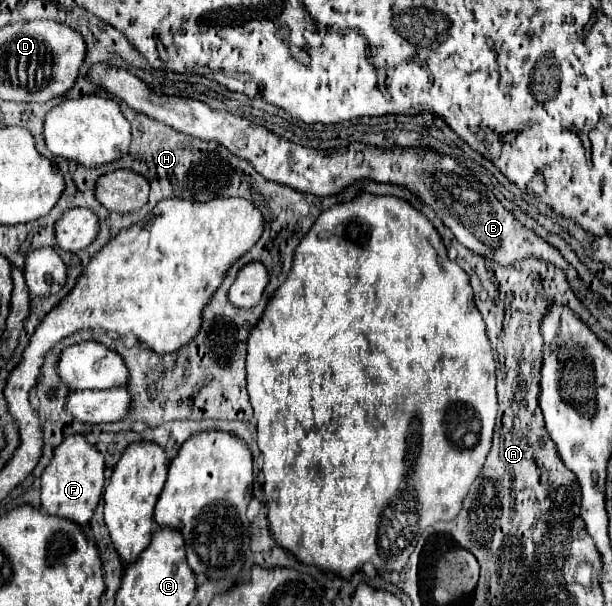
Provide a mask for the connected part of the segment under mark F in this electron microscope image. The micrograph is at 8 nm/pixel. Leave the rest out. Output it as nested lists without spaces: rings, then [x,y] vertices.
[[[75,434],[65,438],[57,446],[51,464],[41,476],[41,510],[51,516],[71,518],[79,526],[87,526],[95,514],[95,508],[105,490],[105,460],[101,452],[85,440],[85,436]]]

